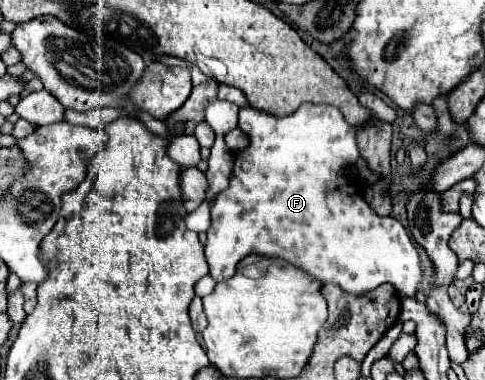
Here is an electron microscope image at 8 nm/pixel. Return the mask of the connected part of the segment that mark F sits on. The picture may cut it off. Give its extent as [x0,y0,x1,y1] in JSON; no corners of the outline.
[205,103,423,297]

